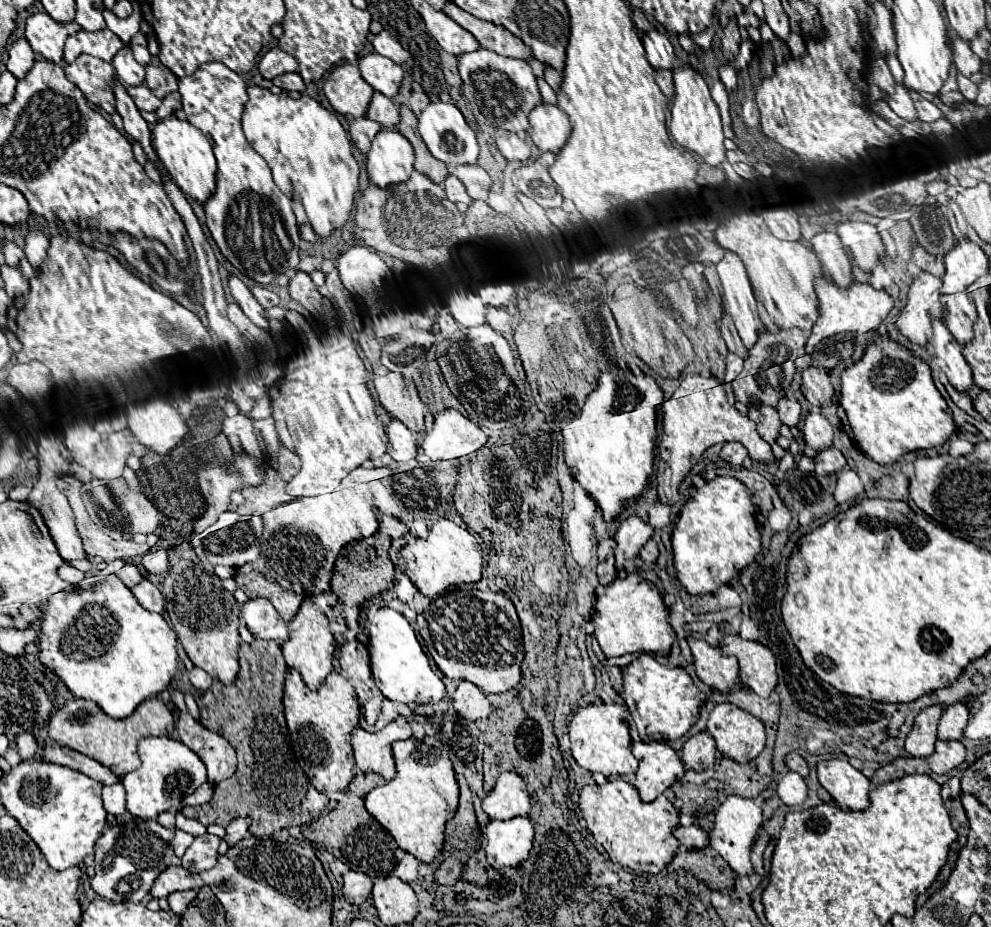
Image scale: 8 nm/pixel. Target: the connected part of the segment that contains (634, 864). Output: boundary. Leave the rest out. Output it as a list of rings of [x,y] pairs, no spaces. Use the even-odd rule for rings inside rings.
[[[615,779],[605,785],[583,787],[579,811],[587,821],[587,829],[593,833],[595,841],[603,845],[609,857],[639,875],[659,873],[679,851],[679,841],[673,837],[673,829],[679,827],[679,811],[665,795],[659,795],[651,803],[643,803],[631,783]]]

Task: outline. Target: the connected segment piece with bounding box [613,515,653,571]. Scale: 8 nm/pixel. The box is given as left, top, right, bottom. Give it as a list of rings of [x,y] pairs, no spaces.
[[[627,517],[621,521],[617,533],[615,533],[615,541],[617,541],[617,549],[615,549],[615,567],[617,571],[623,571],[625,561],[633,559],[639,555],[641,547],[649,541],[653,533],[653,527],[647,525],[645,521],[641,521],[639,517]]]

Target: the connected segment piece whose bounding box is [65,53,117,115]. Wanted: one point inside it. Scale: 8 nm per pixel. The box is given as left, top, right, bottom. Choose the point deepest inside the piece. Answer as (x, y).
(94, 77)

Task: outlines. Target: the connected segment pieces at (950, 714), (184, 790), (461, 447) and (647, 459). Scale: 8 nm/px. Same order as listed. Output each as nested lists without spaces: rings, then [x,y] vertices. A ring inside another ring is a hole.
[[[957,701],[955,705],[945,707],[945,711],[939,719],[937,737],[941,741],[959,741],[963,737],[967,719],[969,719],[969,709],[961,701]]]
[[[145,737],[139,743],[139,757],[141,767],[121,779],[127,791],[127,811],[139,819],[157,819],[159,813],[177,809],[187,795],[207,781],[203,761],[181,741],[169,737]]]
[[[445,409],[435,415],[433,429],[423,441],[423,451],[431,461],[457,459],[481,449],[487,435],[455,409]]]
[[[615,367],[613,371],[601,375],[599,387],[589,393],[581,415],[563,427],[565,439],[565,463],[573,471],[575,481],[585,489],[585,493],[597,503],[603,513],[603,519],[609,523],[619,517],[625,509],[633,507],[629,499],[641,497],[649,477],[653,475],[653,461],[655,461],[655,407],[663,401],[663,393],[659,385],[649,375],[631,375]]]

